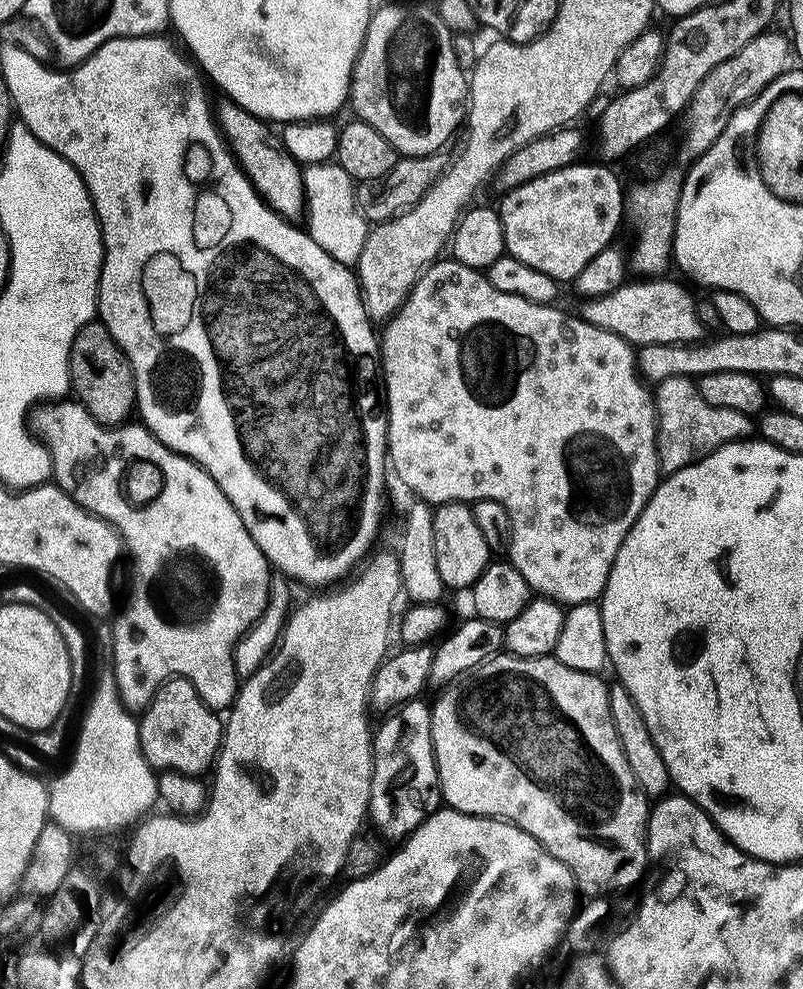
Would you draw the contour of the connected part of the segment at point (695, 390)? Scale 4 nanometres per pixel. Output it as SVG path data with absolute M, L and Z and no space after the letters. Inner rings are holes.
M675 376L655 389L658 417L658 450L661 473L681 472L702 463L710 454L727 444L738 444L749 439L754 432L754 420L734 410L722 410L706 402L701 385L687 376Z

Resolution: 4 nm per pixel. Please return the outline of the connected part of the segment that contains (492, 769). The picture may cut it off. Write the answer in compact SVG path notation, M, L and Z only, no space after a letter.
M501 654L479 664L472 672L461 676L459 680L447 685L437 698L432 709L432 741L436 751L436 766L440 775L440 794L443 803L451 811L461 812L467 816L480 816L483 820L505 820L507 824L518 826L530 838L534 838L547 852L554 854L562 866L566 866L574 874L581 893L592 895L592 898L608 898L613 894L624 894L640 879L650 872L648 863L648 817L650 800L645 796L634 778L634 770L630 770L630 762L626 762L626 752L618 742L618 724L612 721L612 696L606 685L600 681L599 675L582 674L578 670L570 670L570 666L562 666L555 658L543 660L527 660Z

